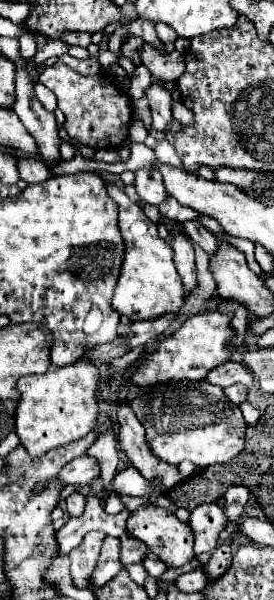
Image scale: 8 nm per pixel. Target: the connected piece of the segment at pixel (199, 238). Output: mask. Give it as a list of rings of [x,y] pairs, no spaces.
[[[198,220],[186,221],[183,227],[188,232],[188,236],[192,236],[192,242],[198,244],[208,256],[214,256],[214,252],[218,252],[218,240]]]

